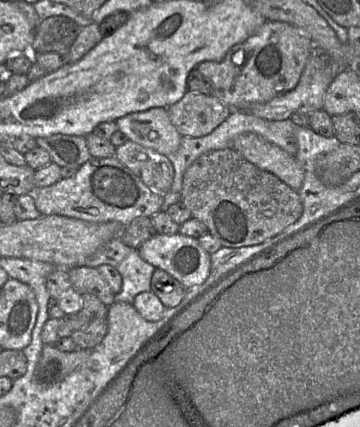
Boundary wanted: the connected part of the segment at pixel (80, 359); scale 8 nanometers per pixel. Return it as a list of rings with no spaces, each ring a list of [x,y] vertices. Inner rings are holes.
[[[43,344],[36,366],[38,383],[43,387],[51,387],[60,383],[88,359],[88,354],[88,349],[64,352],[55,345]]]

